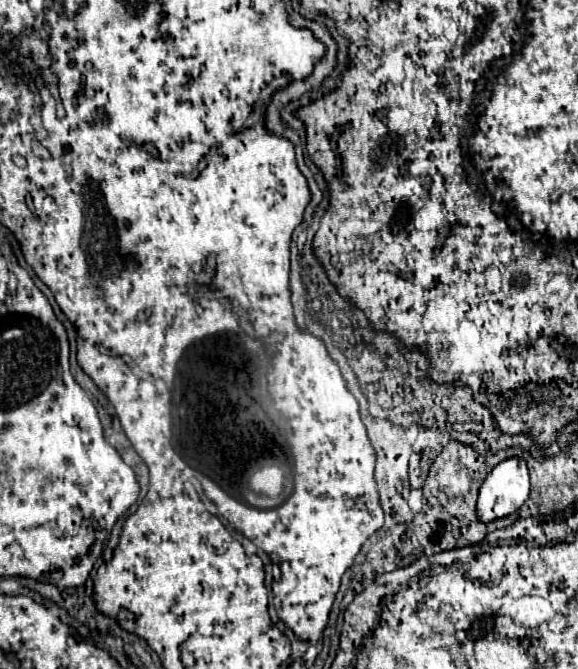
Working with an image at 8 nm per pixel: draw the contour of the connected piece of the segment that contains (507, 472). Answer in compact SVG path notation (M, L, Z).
M507 457L485 477L479 499L477 515L481 521L493 521L515 513L529 497L529 469L523 457Z

